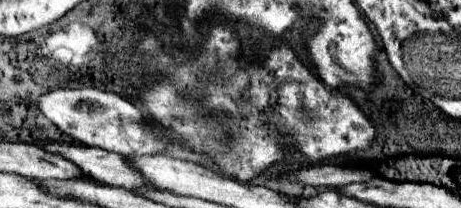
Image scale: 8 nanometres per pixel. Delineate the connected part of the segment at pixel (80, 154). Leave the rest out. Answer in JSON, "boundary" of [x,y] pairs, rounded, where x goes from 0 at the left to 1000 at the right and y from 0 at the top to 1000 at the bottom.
{"boundary":[[[85,673],[80,702],[106,740],[128,740],[141,769],[158,779],[180,837],[228,875],[236,894],[258,894],[271,913],[293,913],[319,894],[302,875],[302,837],[284,817],[271,779],[271,750],[232,731],[223,712],[197,712],[167,683],[128,683],[128,673]]]}

